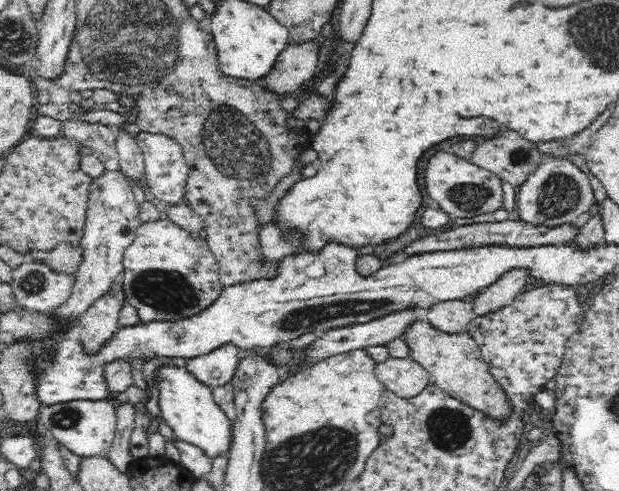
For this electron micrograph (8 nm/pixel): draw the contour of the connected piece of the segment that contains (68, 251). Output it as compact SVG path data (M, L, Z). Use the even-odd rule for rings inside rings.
M60 241L54 244L52 248L46 248L45 251L38 248L30 248L25 258L30 261L35 260L35 262L43 263L54 272L76 275L78 266L82 262L82 247L80 247L80 244Z

